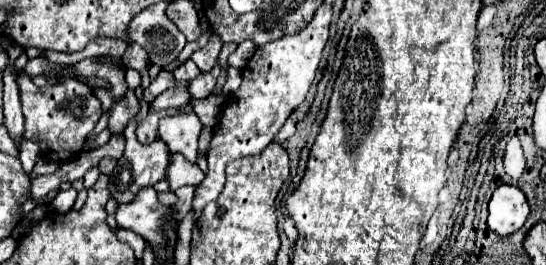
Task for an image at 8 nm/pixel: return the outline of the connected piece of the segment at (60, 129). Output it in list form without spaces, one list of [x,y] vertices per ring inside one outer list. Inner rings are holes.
[[[22,72],[16,82],[20,88],[20,102],[26,120],[24,138],[36,142],[40,146],[42,156],[58,164],[80,154],[86,136],[94,130],[102,116],[102,104],[94,96],[94,92],[76,78],[66,78],[64,82],[38,88],[32,78]]]

